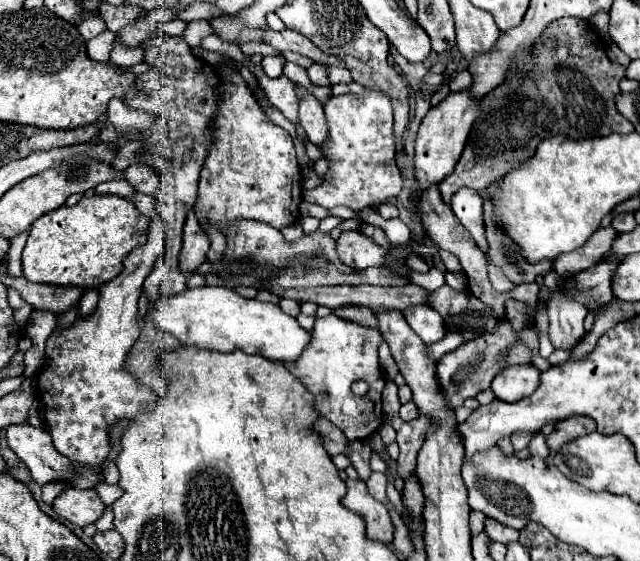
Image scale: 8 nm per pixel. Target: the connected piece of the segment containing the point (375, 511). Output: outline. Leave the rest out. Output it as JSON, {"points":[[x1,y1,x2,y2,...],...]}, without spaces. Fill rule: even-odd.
{"points":[[348,480,348,494,342,498,342,504,352,512,360,514,366,520,366,536,372,540,380,540,384,544,392,542,394,526,388,510,376,502,362,480]]}

